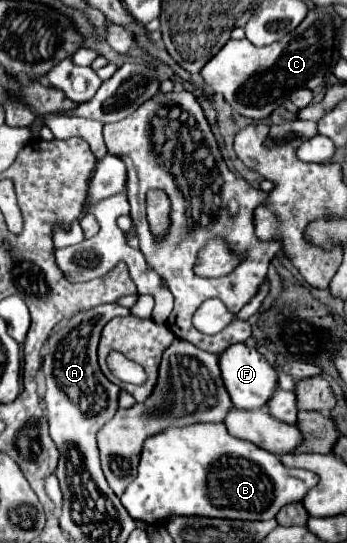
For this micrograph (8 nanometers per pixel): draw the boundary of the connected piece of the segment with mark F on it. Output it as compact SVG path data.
M244 343L230 345L230 349L224 349L222 355L218 355L218 365L220 365L226 391L230 393L232 405L236 409L260 409L266 405L272 391L276 389L274 367L254 347L248 347Z

